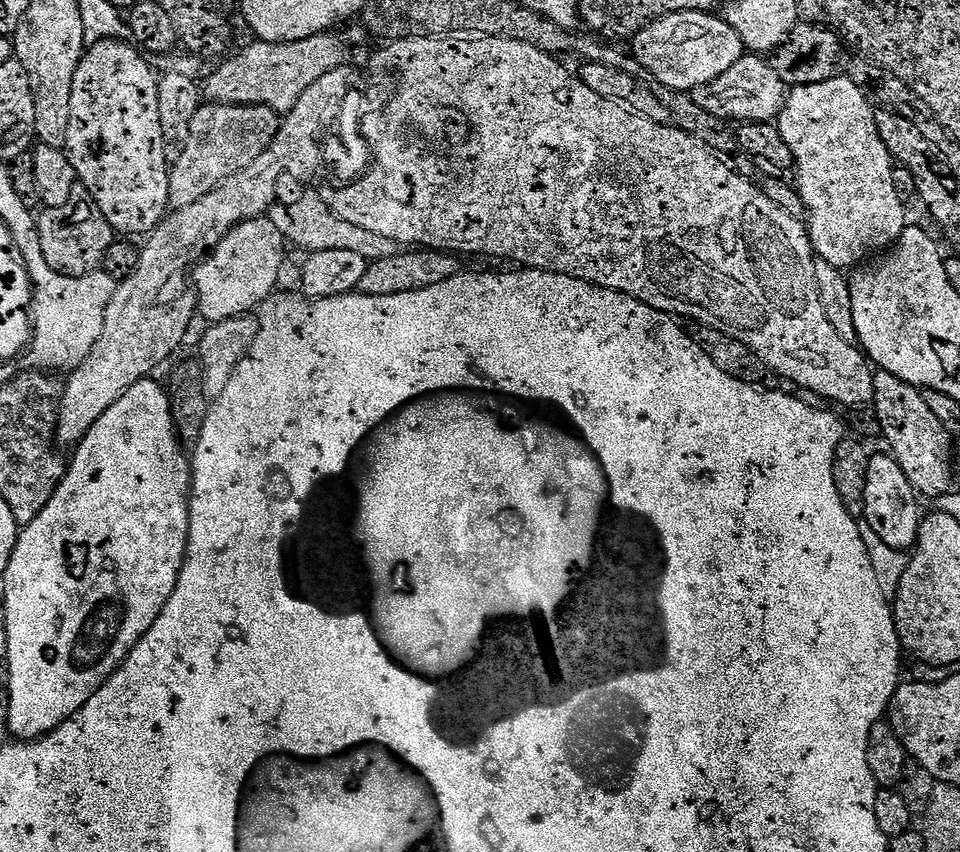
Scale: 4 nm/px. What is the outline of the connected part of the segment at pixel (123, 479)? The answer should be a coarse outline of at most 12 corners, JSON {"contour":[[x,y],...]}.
{"contour":[[164,384],[86,434],[2,573],[12,720],[128,659],[188,553]]}

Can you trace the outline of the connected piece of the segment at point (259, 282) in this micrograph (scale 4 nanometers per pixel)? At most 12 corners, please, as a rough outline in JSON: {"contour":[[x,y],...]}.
{"contour":[[271,218],[222,238],[201,268],[204,312],[231,316],[272,287],[284,235]]}

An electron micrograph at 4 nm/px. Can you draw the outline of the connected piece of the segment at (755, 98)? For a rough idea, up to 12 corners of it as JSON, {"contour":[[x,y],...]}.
{"contour":[[745,54],[691,92],[725,122],[767,124],[786,85],[763,55]]}

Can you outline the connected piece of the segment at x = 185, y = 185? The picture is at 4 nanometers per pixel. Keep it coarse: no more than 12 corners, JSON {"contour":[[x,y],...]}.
{"contour":[[208,102],[168,173],[173,209],[246,170],[282,120],[257,104]]}

